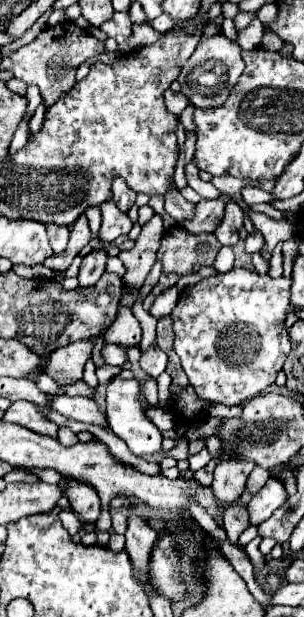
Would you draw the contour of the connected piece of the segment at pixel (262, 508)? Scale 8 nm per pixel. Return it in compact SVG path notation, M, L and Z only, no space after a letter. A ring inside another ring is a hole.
M270 476L266 486L252 496L250 504L248 504L248 512L250 512L250 522L254 526L258 526L262 520L268 520L276 508L280 508L286 502L286 488L284 482Z

